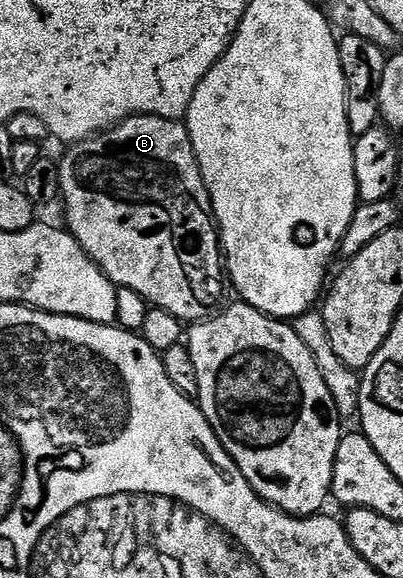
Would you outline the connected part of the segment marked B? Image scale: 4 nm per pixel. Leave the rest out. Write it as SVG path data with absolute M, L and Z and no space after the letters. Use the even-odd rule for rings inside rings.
M128 116L120 124L113 125L109 131L88 136L77 144L68 145L64 151L65 157L60 157L59 160L61 169L59 174L59 182L61 183L59 200L62 205L65 203L66 222L64 221L64 223L67 225L67 231L79 242L79 246L83 246L85 253L101 267L105 277L112 284L116 284L118 288L135 290L135 294L142 296L146 304L167 310L183 322L210 320L211 317L222 311L223 305L226 303L227 264L223 259L221 237L213 215L213 203L209 200L209 191L193 149L188 127L180 120L168 120L158 116Z

